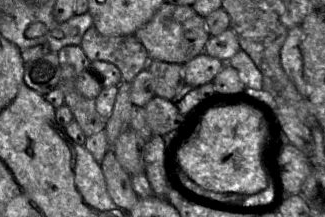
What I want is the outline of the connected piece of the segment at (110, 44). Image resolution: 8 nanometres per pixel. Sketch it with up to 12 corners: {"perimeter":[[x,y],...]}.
{"perimeter":[[94,26],[80,47],[132,83],[150,62],[134,35],[104,36]]}

